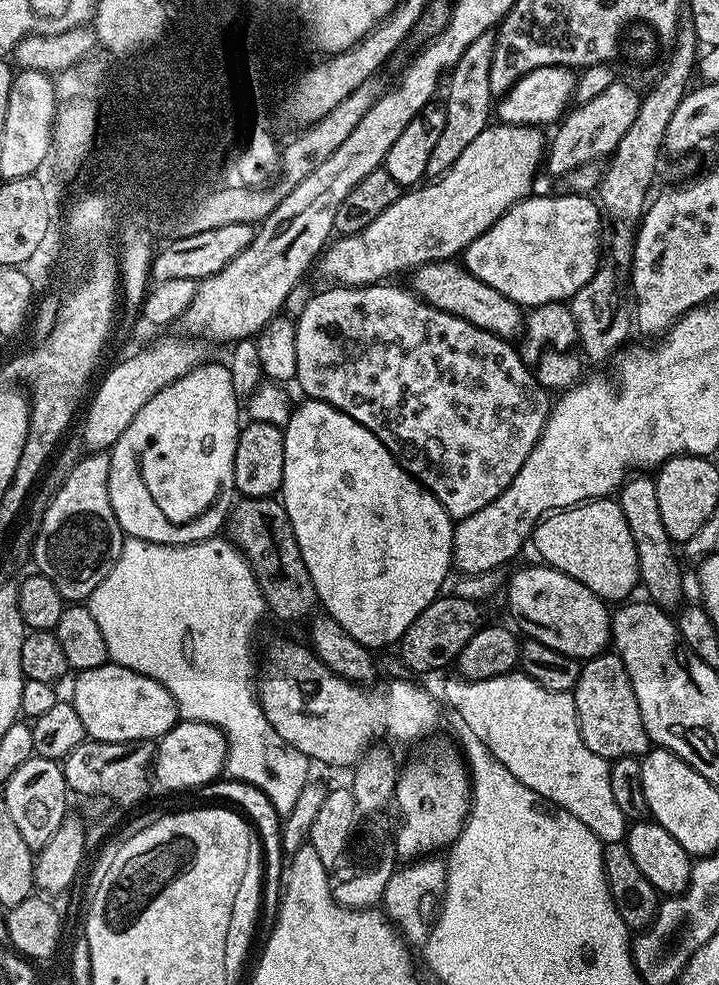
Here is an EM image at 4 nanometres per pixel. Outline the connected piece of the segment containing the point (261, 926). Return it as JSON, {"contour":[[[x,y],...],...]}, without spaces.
{"contour":[[[220,778],[217,779],[215,782],[211,784],[205,784],[203,788],[199,789],[198,796],[201,796],[202,799],[201,801],[207,802],[209,805],[212,806],[219,806],[221,808],[230,808],[233,810],[239,810],[247,819],[250,821],[261,845],[262,845],[262,883],[260,885],[260,911],[258,913],[258,919],[254,925],[254,940],[256,943],[257,940],[257,945],[262,946],[265,944],[266,941],[270,938],[270,934],[274,930],[274,926],[276,925],[276,919],[278,918],[278,914],[280,913],[280,894],[282,891],[282,860],[280,864],[280,856],[282,857],[282,849],[280,847],[280,833],[282,831],[282,817],[277,814],[277,812],[274,810],[274,806],[270,802],[270,798],[266,798],[266,794],[262,794],[262,790],[258,790],[254,786],[250,786],[249,784],[244,784],[241,780],[233,780],[231,778]]]}

